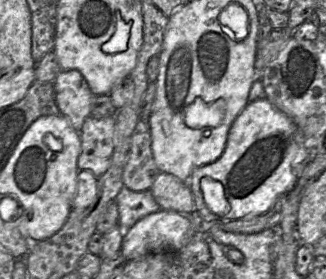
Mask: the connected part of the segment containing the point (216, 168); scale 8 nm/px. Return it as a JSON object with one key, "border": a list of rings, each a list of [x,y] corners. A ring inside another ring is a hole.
{"border":[[[266,98],[248,103],[233,122],[221,157],[196,168],[185,183],[190,188],[196,212],[205,220],[232,221],[256,217],[268,212],[275,201],[287,194],[305,169],[307,151],[295,123]]]}

